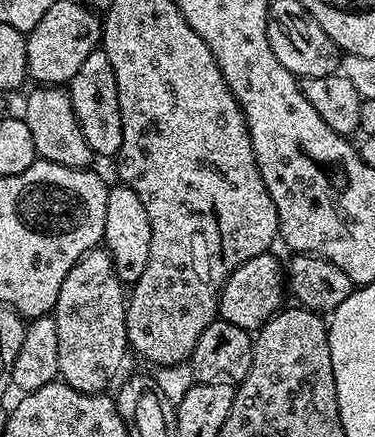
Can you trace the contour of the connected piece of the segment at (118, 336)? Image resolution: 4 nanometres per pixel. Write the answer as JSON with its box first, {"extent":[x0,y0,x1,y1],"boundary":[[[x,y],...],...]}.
{"extent":[53,247,129,394],"boundary":[[[106,247],[92,248],[69,270],[65,282],[61,282],[53,313],[57,322],[58,379],[62,383],[78,392],[99,394],[107,390],[111,379],[122,370],[123,359],[129,356],[127,302],[125,285],[113,270]]]}

